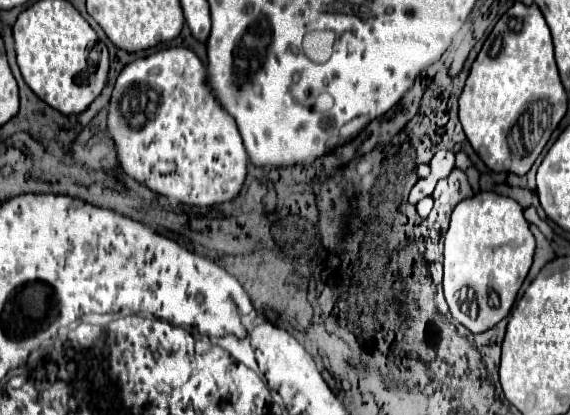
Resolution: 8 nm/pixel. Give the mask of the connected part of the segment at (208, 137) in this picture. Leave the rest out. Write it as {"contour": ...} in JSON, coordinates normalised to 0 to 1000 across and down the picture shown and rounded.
{"contour":[[[300,113],[219,157],[191,243],[188,316],[202,345],[209,407],[240,441],[311,489],[374,499],[409,484],[433,431],[437,388],[416,301],[409,282],[381,253],[381,239],[360,205],[360,161],[335,118]]]}

